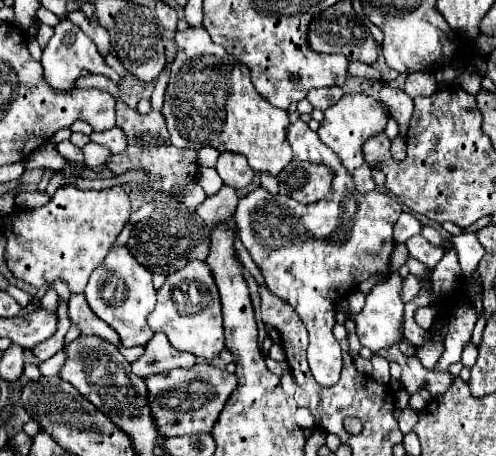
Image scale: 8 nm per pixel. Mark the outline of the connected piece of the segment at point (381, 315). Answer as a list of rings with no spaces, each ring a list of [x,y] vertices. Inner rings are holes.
[[[398,272],[389,274],[388,279],[375,285],[366,295],[365,305],[361,313],[353,315],[360,344],[371,349],[373,353],[379,349],[397,345],[401,341],[407,341],[403,331],[401,331],[401,327],[403,327],[401,319],[403,319],[403,307],[405,307],[401,301],[401,285],[403,285],[403,279]]]

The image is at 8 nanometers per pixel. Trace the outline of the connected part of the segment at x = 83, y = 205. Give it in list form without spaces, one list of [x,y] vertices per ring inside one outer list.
[[[119,185],[101,191],[60,187],[45,206],[23,211],[19,219],[9,219],[7,231],[11,233],[5,233],[7,265],[17,279],[37,289],[63,279],[71,293],[83,293],[89,275],[103,263],[129,215],[129,195]]]

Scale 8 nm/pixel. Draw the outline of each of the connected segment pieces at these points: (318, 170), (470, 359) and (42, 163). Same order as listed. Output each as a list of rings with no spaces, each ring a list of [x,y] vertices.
[[[291,161],[279,175],[279,189],[301,203],[315,203],[331,191],[333,169],[327,165],[311,165],[309,161]]]
[[[469,341],[469,345],[465,345],[463,349],[463,355],[461,355],[461,363],[465,367],[473,367],[477,361],[477,347],[473,345],[473,341]]]
[[[45,143],[41,145],[41,149],[33,151],[25,161],[23,161],[25,169],[43,169],[43,167],[51,167],[51,169],[63,169],[65,167],[65,159],[57,153],[53,143]]]

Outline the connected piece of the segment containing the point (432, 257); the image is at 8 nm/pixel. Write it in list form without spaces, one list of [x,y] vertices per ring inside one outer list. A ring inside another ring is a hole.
[[[415,235],[407,241],[407,249],[409,249],[409,255],[421,263],[425,263],[429,269],[433,269],[441,257],[443,257],[443,249],[441,247],[435,247],[431,245],[427,239],[423,239],[421,235]]]

